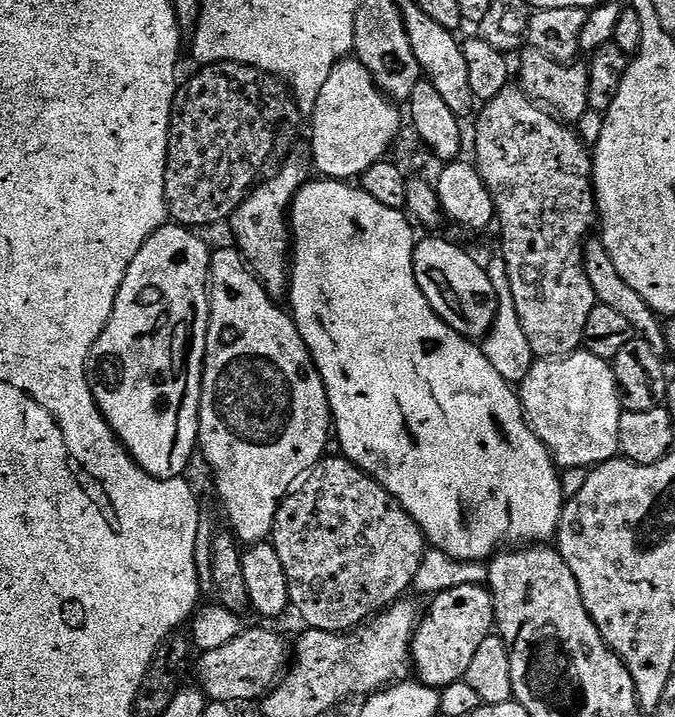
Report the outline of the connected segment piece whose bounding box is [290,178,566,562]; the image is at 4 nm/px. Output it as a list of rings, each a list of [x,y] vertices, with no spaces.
[[[313,179],[300,189],[292,203],[290,232],[294,237],[294,247],[290,253],[290,315],[310,350],[316,369],[322,374],[322,382],[332,407],[334,436],[340,439],[339,451],[344,459],[380,483],[404,507],[406,514],[418,522],[424,531],[425,541],[435,551],[450,554],[450,558],[484,562],[505,546],[543,545],[555,537],[562,518],[566,491],[560,481],[561,469],[556,467],[556,461],[548,453],[548,448],[525,420],[517,389],[508,384],[506,378],[494,370],[494,366],[490,366],[490,358],[486,358],[479,343],[458,335],[434,311],[430,302],[426,302],[426,294],[422,294],[418,278],[414,278],[414,250],[418,236],[412,233],[411,227],[413,225],[403,211],[382,206],[382,202],[370,198],[363,188],[343,180]]]

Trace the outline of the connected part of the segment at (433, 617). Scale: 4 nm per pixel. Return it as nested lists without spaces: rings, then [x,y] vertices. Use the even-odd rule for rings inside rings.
[[[467,584],[454,586],[454,590],[437,592],[431,597],[432,605],[421,615],[420,623],[416,625],[416,634],[412,639],[412,667],[414,676],[425,688],[442,689],[454,682],[464,679],[466,670],[470,670],[470,661],[473,660],[478,646],[486,642],[488,636],[493,635],[496,615],[492,593],[483,584]]]

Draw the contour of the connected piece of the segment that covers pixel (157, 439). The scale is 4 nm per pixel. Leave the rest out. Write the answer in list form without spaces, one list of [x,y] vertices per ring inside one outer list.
[[[168,222],[148,239],[146,246],[142,246],[138,254],[134,254],[134,262],[130,262],[126,278],[122,278],[122,286],[118,290],[118,298],[110,314],[110,322],[106,322],[98,342],[94,342],[92,352],[88,355],[88,384],[92,388],[100,413],[132,455],[137,466],[159,480],[179,480],[185,475],[184,471],[192,460],[192,451],[194,453],[197,451],[200,438],[200,395],[204,385],[204,355],[208,341],[210,311],[210,248],[207,248],[196,236],[199,235],[193,229],[182,228],[175,222]]]

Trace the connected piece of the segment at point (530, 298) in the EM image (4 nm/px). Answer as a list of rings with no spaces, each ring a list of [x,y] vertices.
[[[509,86],[493,98],[487,101],[479,109],[480,121],[476,124],[476,157],[474,163],[479,170],[484,184],[488,188],[492,200],[496,203],[496,216],[498,228],[500,224],[500,248],[502,258],[506,262],[510,290],[514,294],[514,306],[518,310],[518,322],[522,322],[522,330],[526,333],[526,342],[530,342],[530,350],[533,357],[542,360],[559,360],[561,356],[569,356],[571,352],[581,351],[584,343],[584,331],[586,330],[586,318],[590,318],[590,310],[598,303],[594,294],[594,286],[590,286],[590,278],[586,274],[584,265],[584,245],[593,235],[598,224],[596,210],[596,188],[592,185],[592,157],[589,145],[581,139],[575,127],[569,126],[563,120],[557,118],[551,111],[545,110],[536,101],[531,100],[518,86]]]

